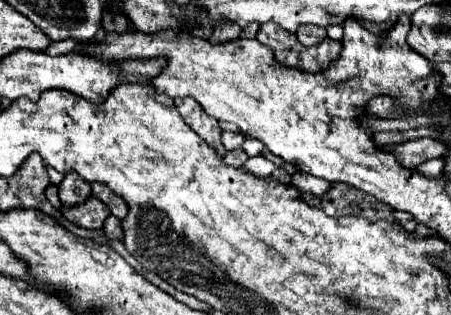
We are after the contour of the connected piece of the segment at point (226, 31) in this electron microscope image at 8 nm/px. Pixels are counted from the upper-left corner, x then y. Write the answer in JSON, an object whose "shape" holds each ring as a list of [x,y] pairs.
{"shape":[[[223,23],[221,29],[215,27],[213,29],[213,35],[211,35],[211,43],[223,43],[223,41],[231,41],[231,39],[237,39],[241,33],[241,27],[235,25],[235,23]]]}

